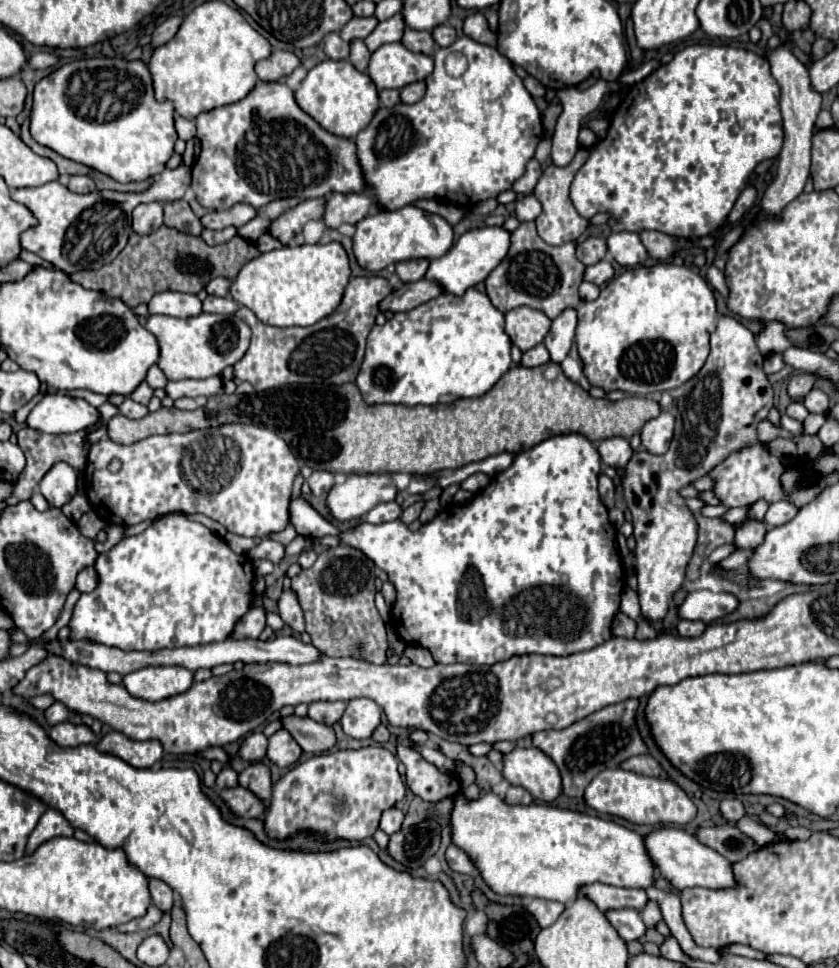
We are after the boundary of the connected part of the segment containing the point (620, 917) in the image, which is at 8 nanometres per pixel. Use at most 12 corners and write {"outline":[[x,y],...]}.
{"outline":[[636,910],[606,912],[618,934],[640,940],[646,926]]}

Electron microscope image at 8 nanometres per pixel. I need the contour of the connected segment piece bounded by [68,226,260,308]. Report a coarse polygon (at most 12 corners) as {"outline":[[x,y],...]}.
{"outline":[[162,226],[130,234],[100,270],[68,278],[136,308],[158,292],[198,294],[258,256]]}

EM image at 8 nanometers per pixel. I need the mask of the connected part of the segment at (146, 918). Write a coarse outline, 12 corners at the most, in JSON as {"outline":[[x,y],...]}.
{"outline":[[152,904],[142,918],[116,926],[120,932],[152,928],[162,912]]}

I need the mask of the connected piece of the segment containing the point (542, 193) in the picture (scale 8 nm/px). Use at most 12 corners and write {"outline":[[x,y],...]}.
{"outline":[[578,150],[566,166],[548,166],[534,196],[542,204],[538,234],[548,244],[581,235],[568,188],[586,162]]}

